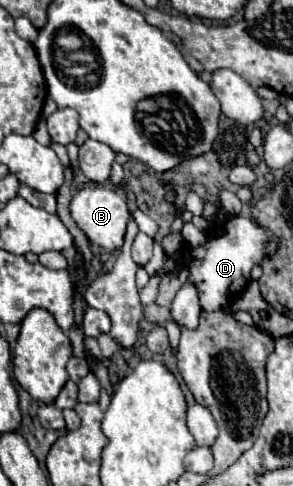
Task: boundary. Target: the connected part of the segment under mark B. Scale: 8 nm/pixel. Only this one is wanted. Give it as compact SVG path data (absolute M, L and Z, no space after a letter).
M95 186L95 188L81 188L73 194L73 200L69 204L71 208L71 218L75 224L87 234L89 242L115 252L123 246L123 236L125 236L125 226L129 220L129 210L125 204L125 198L117 194L115 190L109 190L105 186Z

